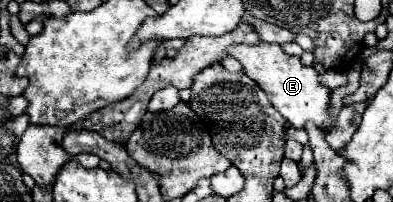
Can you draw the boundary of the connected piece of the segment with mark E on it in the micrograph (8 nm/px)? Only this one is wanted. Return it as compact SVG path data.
M261 42L257 46L249 46L249 44L239 44L239 46L231 46L227 48L229 56L233 56L235 60L239 60L239 64L243 66L243 72L255 80L259 84L259 88L263 88L263 92L267 94L267 98L271 100L271 104L297 128L303 128L303 124L307 120L315 122L319 128L323 128L323 124L327 122L329 114L327 114L327 104L329 104L329 88L325 88L319 82L319 74L315 72L315 68L301 64L301 60L297 56L289 56L281 50L279 44L267 44Z

